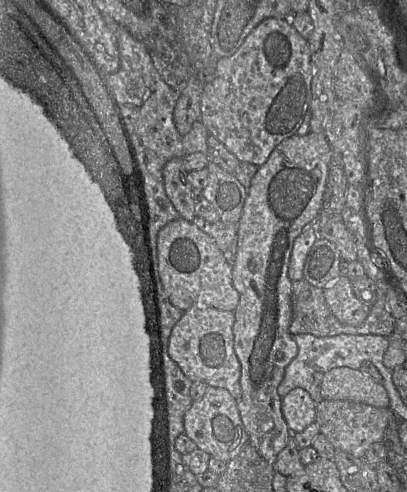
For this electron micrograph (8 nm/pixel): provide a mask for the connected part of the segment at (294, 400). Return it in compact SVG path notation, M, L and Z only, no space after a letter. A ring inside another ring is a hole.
M301 387L282 397L282 413L291 433L298 433L316 420L316 403L310 393Z

